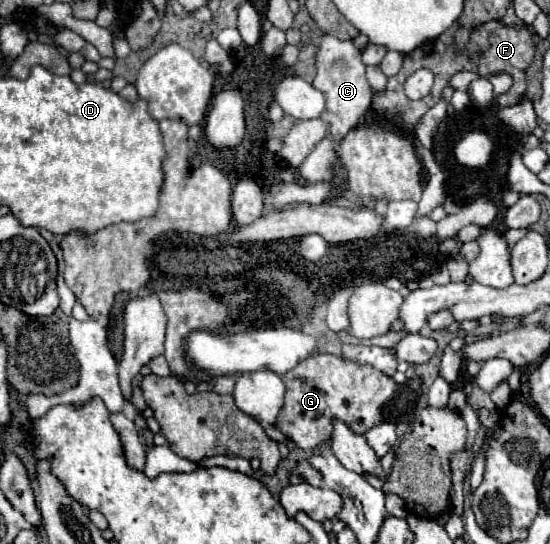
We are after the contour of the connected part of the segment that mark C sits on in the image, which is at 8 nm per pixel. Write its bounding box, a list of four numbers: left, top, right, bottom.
[314,34,372,140]

